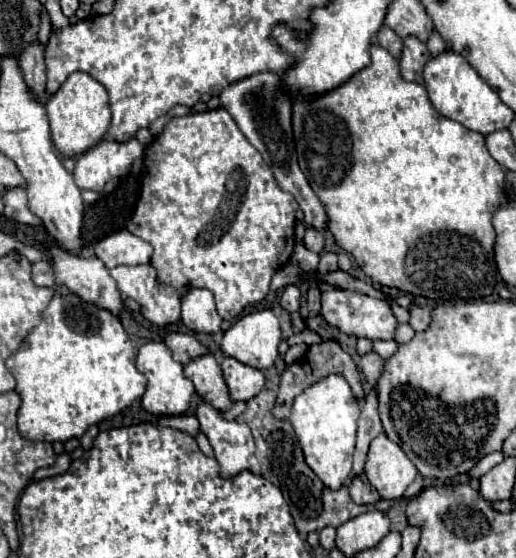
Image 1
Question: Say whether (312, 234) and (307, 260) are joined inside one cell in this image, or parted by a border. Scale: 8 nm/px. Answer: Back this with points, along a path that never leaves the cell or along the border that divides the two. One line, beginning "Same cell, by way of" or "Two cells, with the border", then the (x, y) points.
Two cells, with the border (303, 242), (305, 244), (305, 247), (309, 249), (309, 251), (314, 251), (315, 253), (320, 254)

